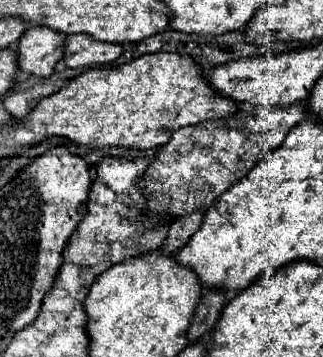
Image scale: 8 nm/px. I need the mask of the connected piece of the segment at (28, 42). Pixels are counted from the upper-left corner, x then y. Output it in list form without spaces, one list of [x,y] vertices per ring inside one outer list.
[[[28,27],[18,39],[18,69],[36,77],[50,77],[54,65],[62,59],[62,43],[66,35],[46,31],[44,27]]]

